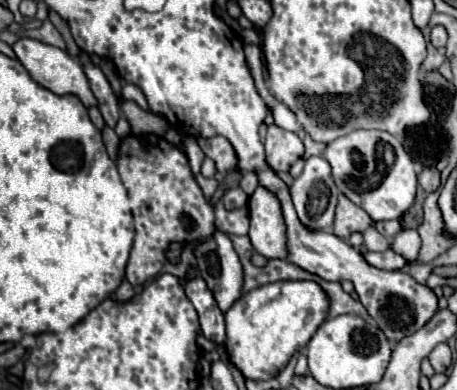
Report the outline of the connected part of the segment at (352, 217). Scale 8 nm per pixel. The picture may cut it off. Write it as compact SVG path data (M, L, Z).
M340 194L336 218L334 218L334 234L340 238L346 238L352 232L364 232L368 226L372 226L372 220L366 214L366 210L358 208L344 194Z

